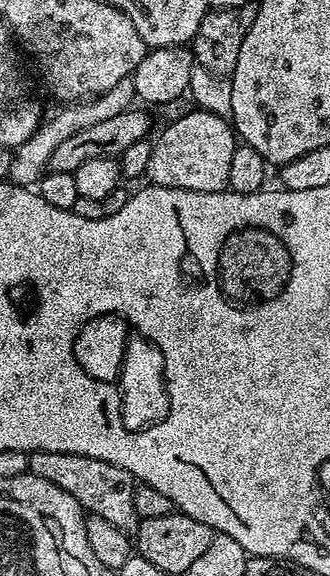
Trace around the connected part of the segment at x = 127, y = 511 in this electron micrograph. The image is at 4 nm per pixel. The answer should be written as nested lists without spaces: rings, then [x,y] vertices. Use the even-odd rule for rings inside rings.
[[[38,451],[28,454],[28,472],[38,479],[46,479],[46,483],[54,483],[54,487],[62,487],[62,491],[78,499],[85,514],[102,515],[106,523],[114,523],[114,527],[118,527],[126,534],[135,534],[140,526],[141,519],[134,509],[137,482],[122,467],[114,463],[62,451]]]

